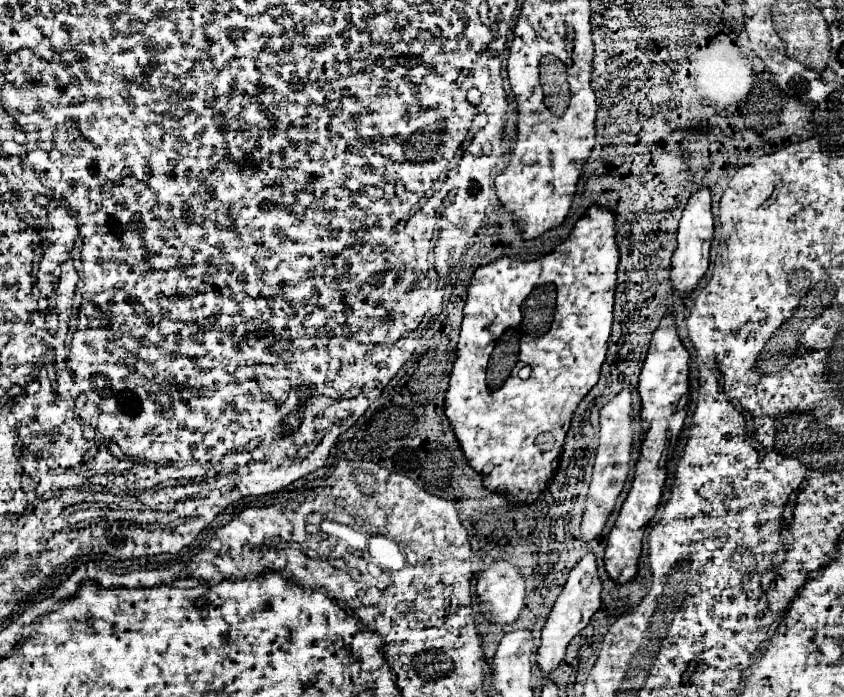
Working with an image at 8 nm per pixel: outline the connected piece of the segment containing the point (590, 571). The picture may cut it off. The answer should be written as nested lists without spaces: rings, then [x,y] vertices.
[[[586,552],[578,560],[578,564],[570,570],[564,590],[558,596],[558,600],[554,602],[552,612],[546,620],[546,626],[542,628],[542,642],[538,648],[538,664],[540,664],[544,676],[548,676],[562,662],[568,642],[588,624],[592,614],[600,608],[600,590],[602,590],[602,582],[600,582],[598,568],[596,568],[596,556],[592,552]]]

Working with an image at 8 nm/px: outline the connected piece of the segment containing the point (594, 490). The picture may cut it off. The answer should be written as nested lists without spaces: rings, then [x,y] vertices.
[[[624,386],[602,410],[600,410],[600,442],[596,450],[596,462],[594,462],[594,474],[588,490],[586,510],[582,518],[582,538],[592,540],[598,538],[602,532],[618,494],[624,488],[624,482],[630,472],[630,458],[632,458],[632,392],[630,386]]]

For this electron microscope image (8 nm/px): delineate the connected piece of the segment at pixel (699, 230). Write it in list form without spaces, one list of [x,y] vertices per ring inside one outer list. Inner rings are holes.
[[[700,188],[690,196],[690,200],[688,200],[684,212],[682,212],[680,226],[678,226],[678,248],[672,256],[672,276],[670,276],[670,280],[672,280],[672,288],[680,296],[690,294],[698,286],[698,280],[706,274],[712,238],[714,238],[712,194],[710,194],[710,188]]]

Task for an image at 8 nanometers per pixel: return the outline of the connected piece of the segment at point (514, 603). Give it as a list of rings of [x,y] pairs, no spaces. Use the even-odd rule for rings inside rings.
[[[494,560],[478,578],[482,612],[496,624],[512,624],[524,606],[524,578],[508,560]]]

